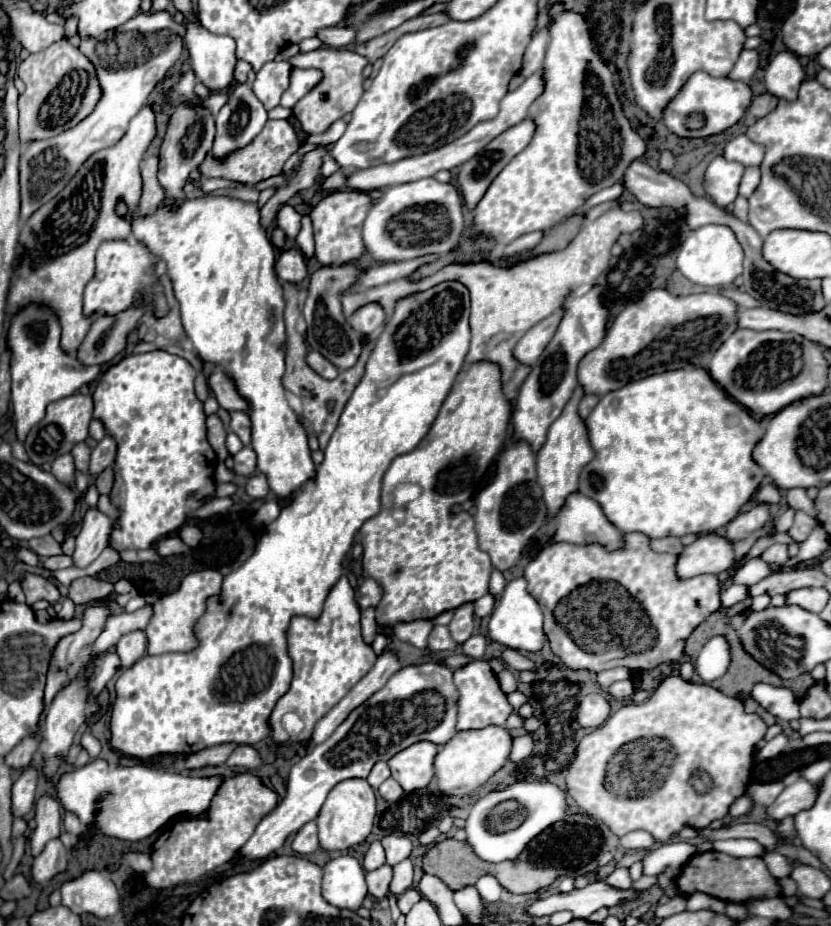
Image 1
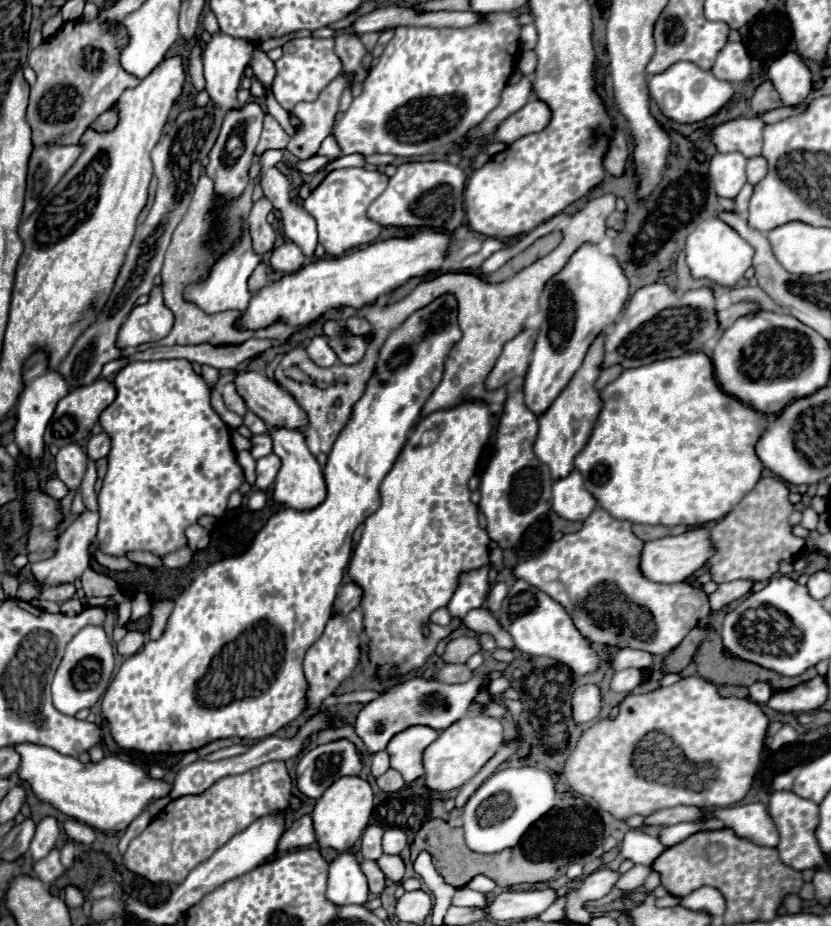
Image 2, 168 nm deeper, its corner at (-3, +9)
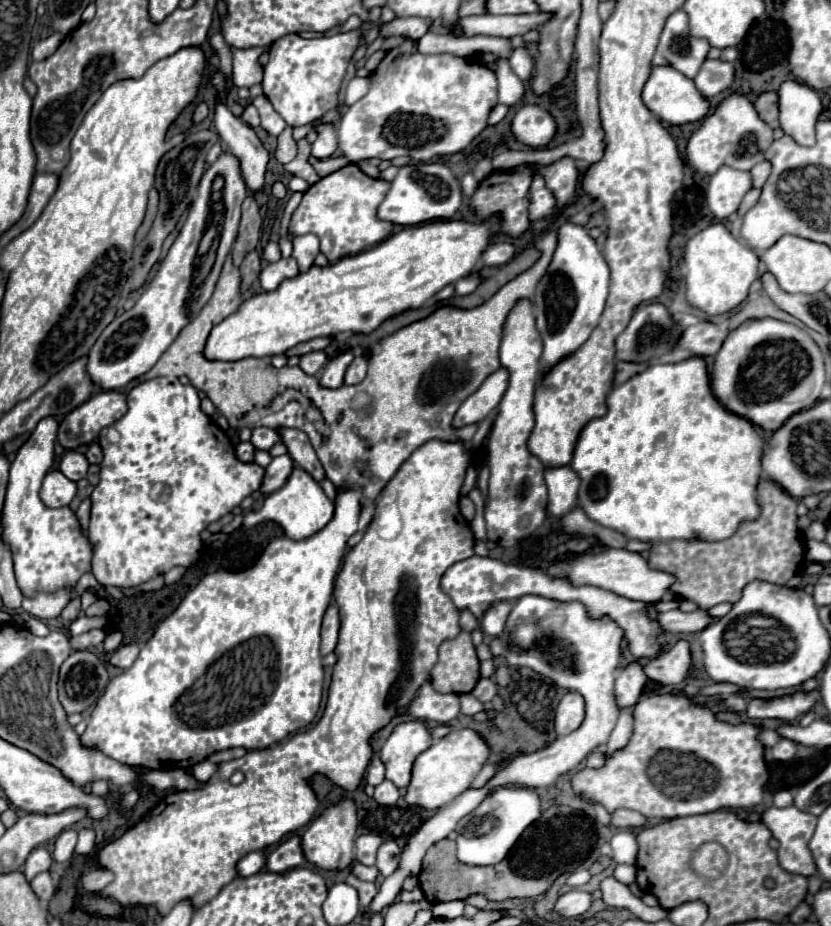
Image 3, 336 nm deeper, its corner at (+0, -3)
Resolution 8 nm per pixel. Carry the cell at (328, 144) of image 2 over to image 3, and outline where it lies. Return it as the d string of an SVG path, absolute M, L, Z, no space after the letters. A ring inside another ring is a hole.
M361 29L317 39L303 39L297 33L289 33L269 45L269 63L263 67L263 93L271 101L275 111L287 121L287 125L299 127L313 123L317 139L311 145L311 155L317 159L331 157L337 151L335 127L331 123L321 123L319 119L337 105L337 93L347 65L355 49L359 47L359 39Z

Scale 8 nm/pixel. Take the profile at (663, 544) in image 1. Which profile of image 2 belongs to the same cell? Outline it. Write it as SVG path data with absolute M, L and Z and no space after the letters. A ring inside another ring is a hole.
M634 525L634 533L642 541L656 541L656 537L670 535L670 529L660 527L660 525L656 525L656 527L650 527L650 525Z

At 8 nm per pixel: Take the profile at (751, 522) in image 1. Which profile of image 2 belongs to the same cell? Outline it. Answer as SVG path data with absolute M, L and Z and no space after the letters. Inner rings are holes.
M766 477L724 517L712 527L712 541L718 553L708 561L710 573L716 583L734 579L768 581L778 571L778 561L794 561L804 549L804 539L794 537L788 525L792 503L788 501L788 487L784 481Z

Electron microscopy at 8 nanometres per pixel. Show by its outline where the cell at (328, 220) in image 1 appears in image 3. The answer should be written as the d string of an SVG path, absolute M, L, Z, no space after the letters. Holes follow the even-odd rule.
M349 163L343 169L321 177L303 193L299 207L291 215L289 235L299 237L305 233L315 233L321 241L321 253L329 259L329 263L335 263L345 255L361 253L387 239L393 231L393 223L377 217L377 207L387 191L387 181L371 179L355 163Z

